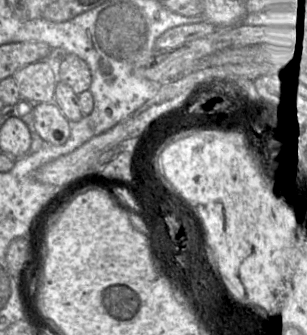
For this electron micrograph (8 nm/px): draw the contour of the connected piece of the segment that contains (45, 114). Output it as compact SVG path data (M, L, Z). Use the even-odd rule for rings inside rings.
M54 102L35 104L34 127L39 136L50 145L63 145L70 136L70 122Z

